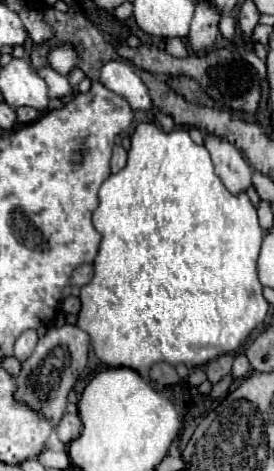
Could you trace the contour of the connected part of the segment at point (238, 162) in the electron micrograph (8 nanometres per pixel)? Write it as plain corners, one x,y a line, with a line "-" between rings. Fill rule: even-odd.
203,133
205,147
211,153
215,173
231,193
241,193
251,185
251,169
235,145
213,133

